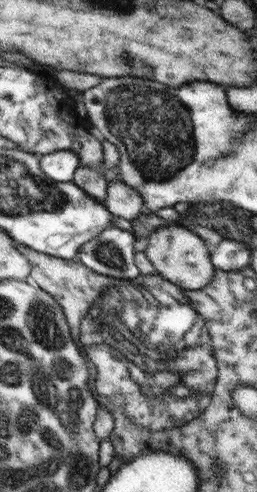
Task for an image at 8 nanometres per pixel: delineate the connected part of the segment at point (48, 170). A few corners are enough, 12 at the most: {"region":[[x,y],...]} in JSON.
{"region":[[69,150],[39,157],[39,167],[56,182],[69,182],[80,159]]}

